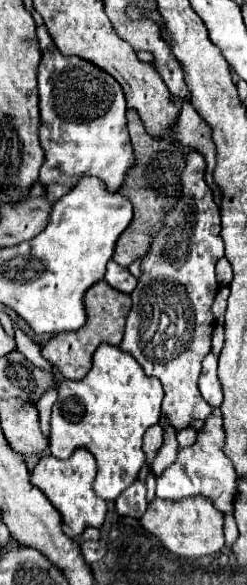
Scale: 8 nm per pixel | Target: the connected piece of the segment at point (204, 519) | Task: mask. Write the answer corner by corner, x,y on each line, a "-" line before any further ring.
188,497
172,503
164,499
154,499
148,505
148,511
140,519
140,525
156,535
160,543
174,553
176,557
186,557
186,559
198,559
198,557
208,557
216,555
224,547
224,519
222,515
214,509
214,505
208,499
202,497

